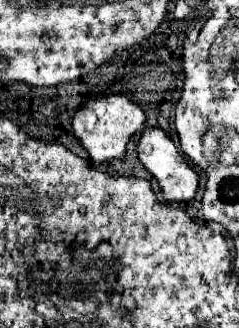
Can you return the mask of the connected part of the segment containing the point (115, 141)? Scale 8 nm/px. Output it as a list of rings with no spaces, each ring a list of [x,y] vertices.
[[[107,96],[107,98],[83,102],[77,108],[71,126],[73,126],[73,134],[87,150],[89,158],[99,164],[99,162],[109,162],[113,158],[121,158],[125,154],[131,136],[145,126],[145,114],[137,104],[127,100],[125,96]]]

